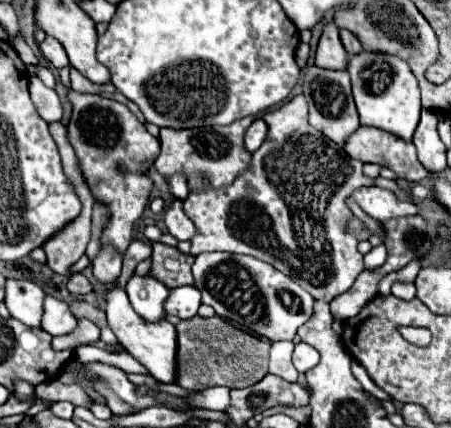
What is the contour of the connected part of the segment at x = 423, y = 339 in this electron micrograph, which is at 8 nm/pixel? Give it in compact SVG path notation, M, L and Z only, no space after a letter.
M400 327L399 331L401 335L404 335L410 343L416 343L418 347L428 347L428 343L430 343L430 335L428 335L428 331L424 331L424 327Z

